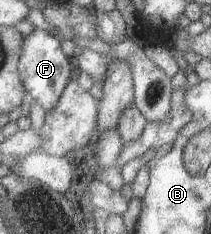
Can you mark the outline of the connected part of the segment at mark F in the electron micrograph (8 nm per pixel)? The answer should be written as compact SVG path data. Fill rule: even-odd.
M34 28L28 35L23 36L22 47L18 63L19 77L23 78L30 97L42 106L44 112L48 111L69 82L72 61L62 52L60 38L40 28Z

